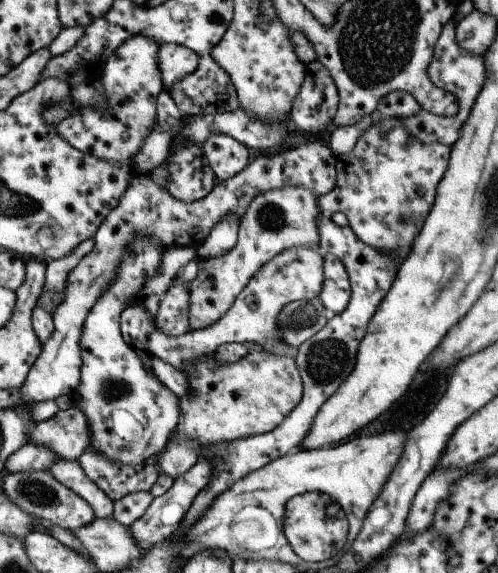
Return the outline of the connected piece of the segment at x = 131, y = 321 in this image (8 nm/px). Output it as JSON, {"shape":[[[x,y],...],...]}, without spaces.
{"shape":[[[125,307],[120,312],[118,327],[124,343],[131,346],[132,351],[142,361],[142,367],[146,369],[146,373],[151,373],[150,359],[152,357],[146,347],[146,339],[155,330],[152,317],[140,307]]]}

